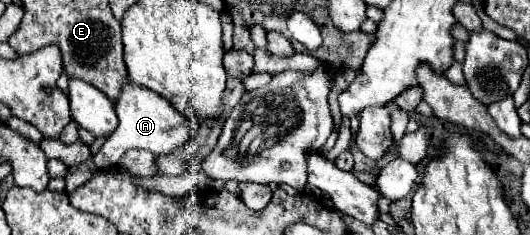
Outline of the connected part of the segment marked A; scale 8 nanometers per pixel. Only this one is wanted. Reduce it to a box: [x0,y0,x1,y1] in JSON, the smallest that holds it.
[95,84,199,170]

